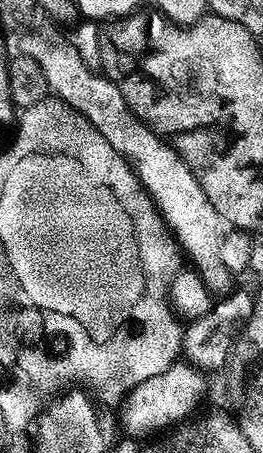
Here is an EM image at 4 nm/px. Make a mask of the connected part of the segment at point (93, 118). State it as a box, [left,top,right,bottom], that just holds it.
[21,47,233,293]

